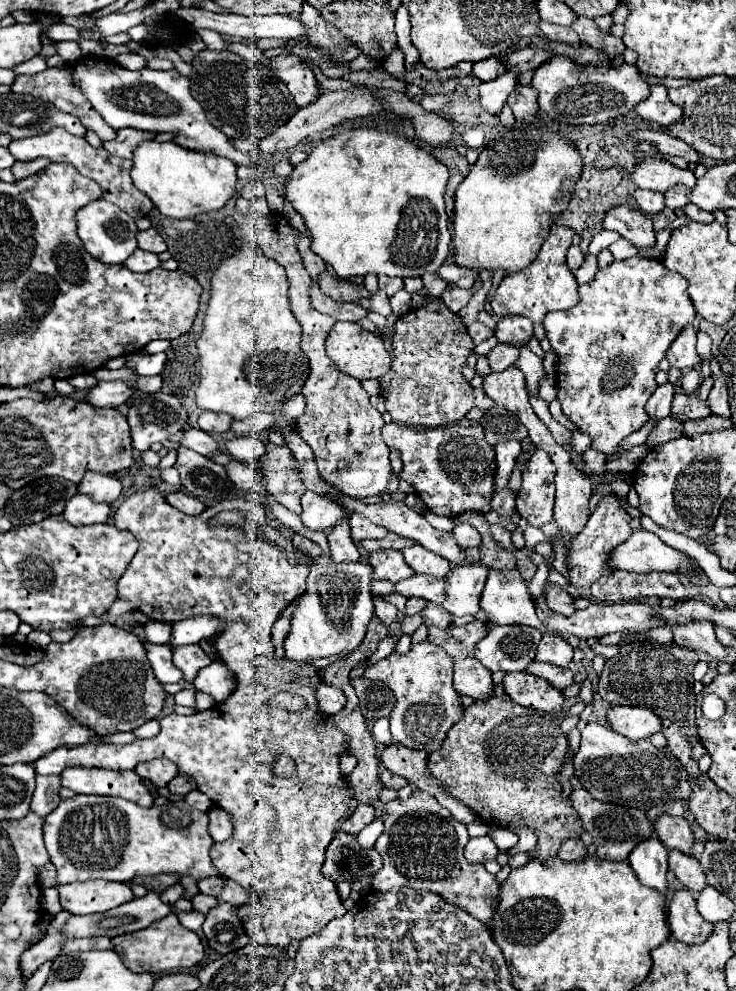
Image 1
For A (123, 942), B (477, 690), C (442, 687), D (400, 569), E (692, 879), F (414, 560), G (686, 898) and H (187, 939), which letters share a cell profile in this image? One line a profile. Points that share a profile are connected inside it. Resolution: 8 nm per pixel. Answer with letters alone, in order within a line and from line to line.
A H
B
C
D
E
F
G

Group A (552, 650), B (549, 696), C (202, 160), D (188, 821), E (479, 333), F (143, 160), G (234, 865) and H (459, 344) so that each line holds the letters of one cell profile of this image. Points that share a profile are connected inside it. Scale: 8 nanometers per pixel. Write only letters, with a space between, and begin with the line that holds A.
A
B
C F
D
E
G
H

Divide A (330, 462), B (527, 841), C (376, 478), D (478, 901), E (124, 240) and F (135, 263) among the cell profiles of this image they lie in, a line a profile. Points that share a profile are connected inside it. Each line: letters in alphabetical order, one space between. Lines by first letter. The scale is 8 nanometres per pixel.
A C
B
D
E
F

